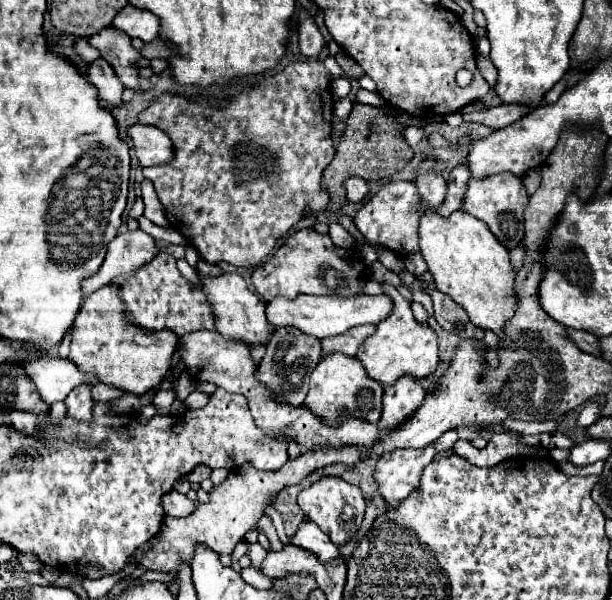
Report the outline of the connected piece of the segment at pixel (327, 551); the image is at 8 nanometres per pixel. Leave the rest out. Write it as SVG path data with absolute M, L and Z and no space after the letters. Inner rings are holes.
M308 518L302 520L298 532L290 538L290 544L296 544L304 550L314 552L318 558L322 558L322 562L328 562L340 554L338 548L330 542L330 538L326 538L326 534Z

